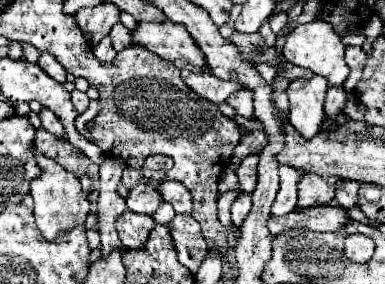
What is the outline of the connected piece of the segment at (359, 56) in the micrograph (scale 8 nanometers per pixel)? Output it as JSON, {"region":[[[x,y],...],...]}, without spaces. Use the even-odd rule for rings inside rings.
{"region":[[[348,46],[346,48],[346,64],[350,68],[350,76],[346,78],[346,84],[342,88],[346,88],[346,92],[354,92],[354,88],[362,76],[362,68],[366,64],[366,54],[362,52],[362,48]]]}

